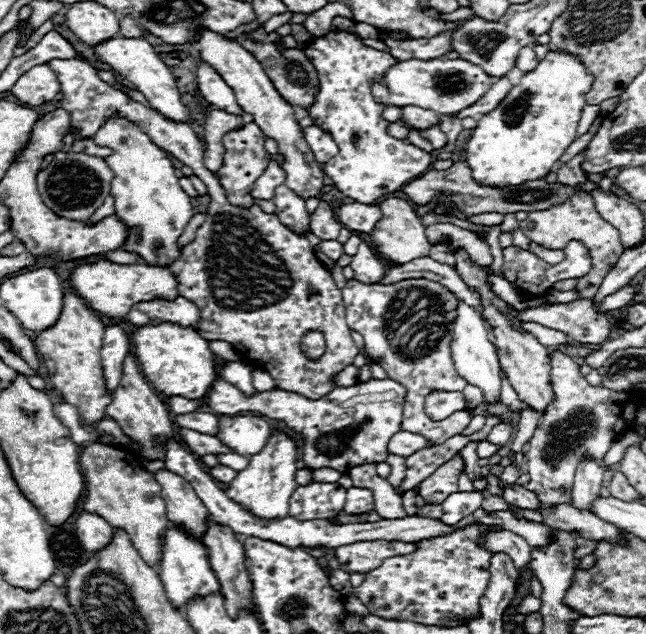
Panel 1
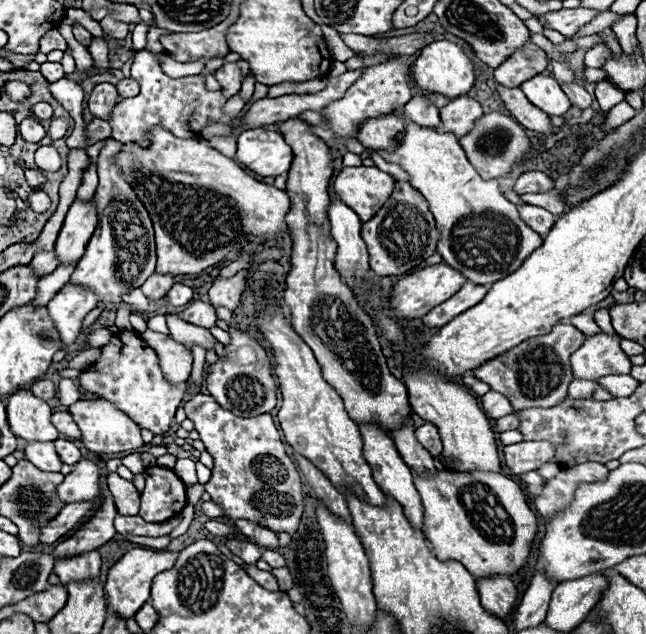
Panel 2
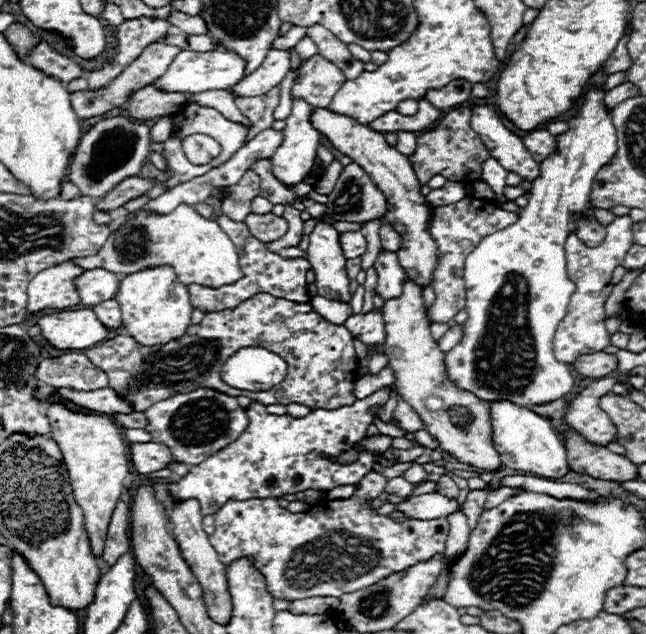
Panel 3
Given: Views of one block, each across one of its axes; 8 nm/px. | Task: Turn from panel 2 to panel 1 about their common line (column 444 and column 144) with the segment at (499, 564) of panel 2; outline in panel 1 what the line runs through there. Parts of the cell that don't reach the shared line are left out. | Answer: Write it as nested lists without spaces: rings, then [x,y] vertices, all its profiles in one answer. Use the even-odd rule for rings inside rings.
[[[100,442],[88,444],[80,454],[80,468],[86,480],[86,494],[84,494],[84,510],[96,512],[114,528],[128,532],[132,546],[144,556],[152,568],[156,568],[162,560],[164,548],[164,530],[168,528],[166,518],[166,502],[160,496],[160,484],[156,482],[154,474],[146,472],[140,460],[120,448],[112,448]]]

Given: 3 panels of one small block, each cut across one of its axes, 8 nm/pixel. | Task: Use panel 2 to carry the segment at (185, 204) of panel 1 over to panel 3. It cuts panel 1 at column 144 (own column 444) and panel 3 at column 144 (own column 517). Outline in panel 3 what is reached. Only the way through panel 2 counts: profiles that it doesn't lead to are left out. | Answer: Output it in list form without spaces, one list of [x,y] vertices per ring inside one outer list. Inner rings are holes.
[[[180,204],[170,214],[156,214],[152,210],[136,210],[126,216],[126,222],[108,236],[106,244],[96,256],[84,256],[74,260],[86,270],[104,268],[116,274],[132,274],[144,268],[172,266],[182,284],[202,284],[210,288],[220,288],[240,280],[244,274],[238,264],[236,246],[220,230],[220,226],[200,216],[194,206]]]

